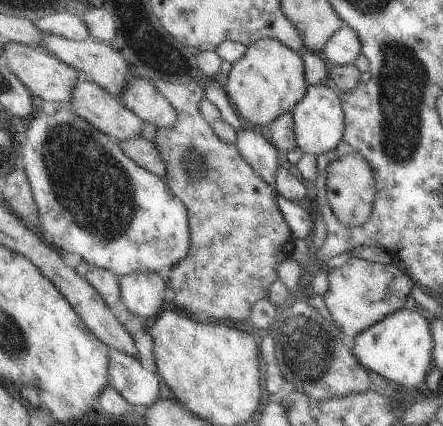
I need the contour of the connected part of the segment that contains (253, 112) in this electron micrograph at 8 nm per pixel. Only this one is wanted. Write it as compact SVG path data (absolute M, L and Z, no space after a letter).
M260 39L251 44L233 64L227 76L227 86L224 86L237 115L266 131L279 116L292 112L308 88L301 56L302 52L295 53L276 39Z

